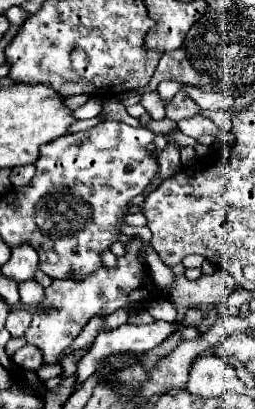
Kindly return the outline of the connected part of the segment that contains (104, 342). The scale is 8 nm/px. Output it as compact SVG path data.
M154 322L150 326L126 323L114 330L100 332L92 344L94 348L82 358L82 362L78 366L76 382L80 380L80 384L82 384L84 380L88 380L96 372L96 362L100 358L106 358L106 356L112 356L118 352L138 352L138 354L146 352L146 350L158 346L172 330L174 330L174 326L170 322Z

